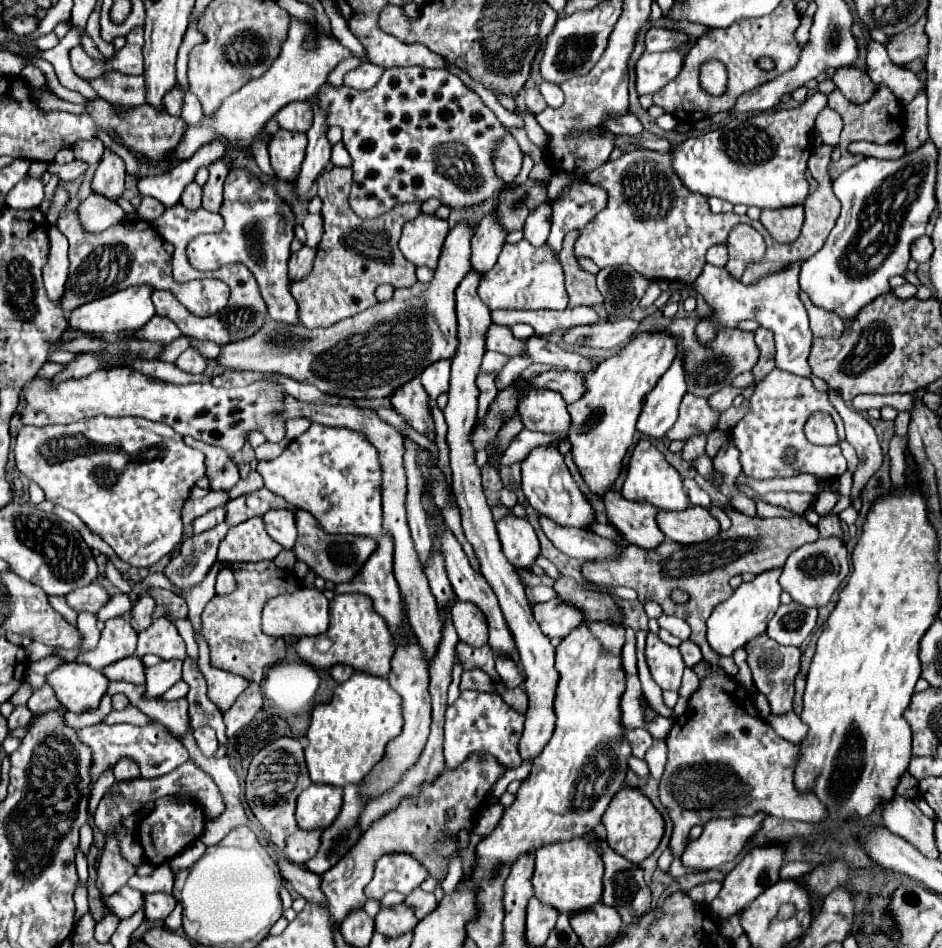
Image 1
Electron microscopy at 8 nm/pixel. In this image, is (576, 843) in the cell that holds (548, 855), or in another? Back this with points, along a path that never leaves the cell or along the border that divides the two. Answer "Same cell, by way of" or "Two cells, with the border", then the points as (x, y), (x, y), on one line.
Same cell, by way of (570, 860)

